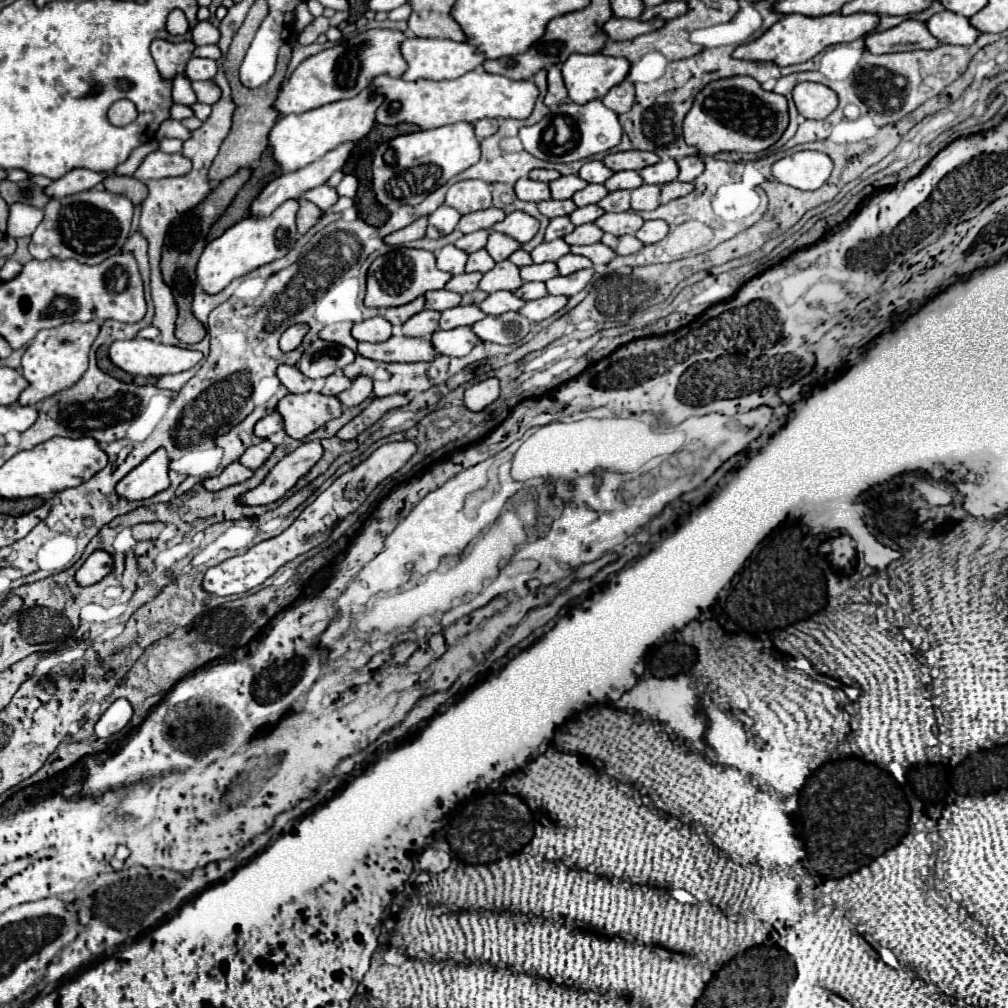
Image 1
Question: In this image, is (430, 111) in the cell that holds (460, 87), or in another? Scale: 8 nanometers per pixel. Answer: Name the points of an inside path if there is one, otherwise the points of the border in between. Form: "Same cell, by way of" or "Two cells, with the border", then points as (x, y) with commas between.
Same cell, by way of (447, 103)

